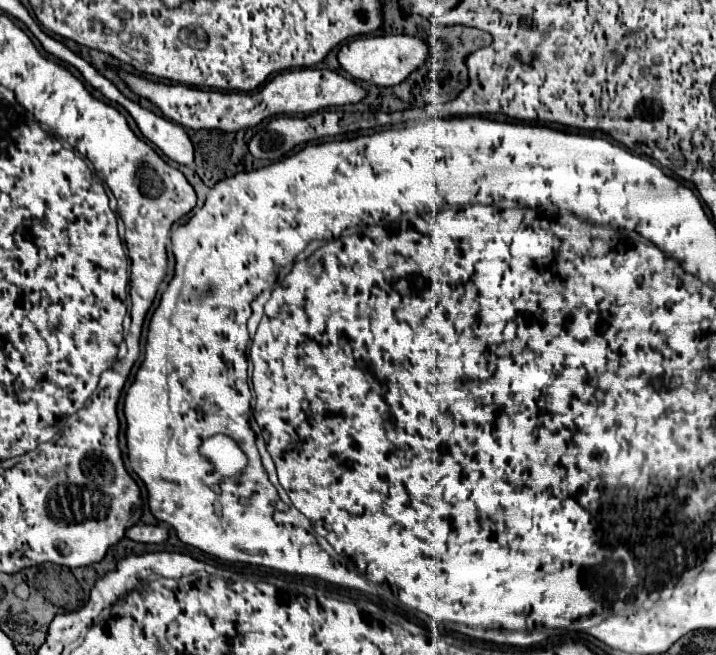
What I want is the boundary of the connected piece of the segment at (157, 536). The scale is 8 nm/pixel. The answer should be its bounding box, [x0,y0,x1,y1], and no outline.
[127,524,169,544]

